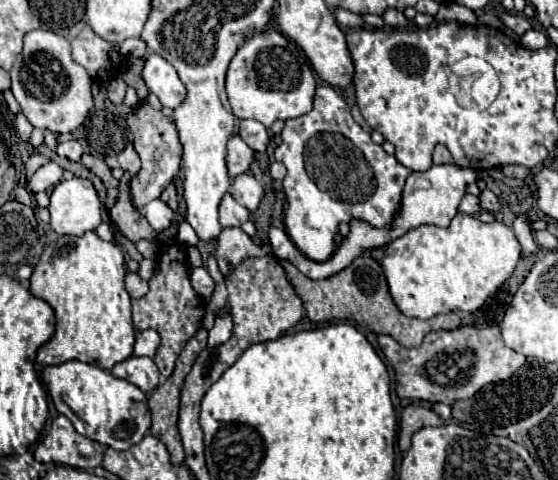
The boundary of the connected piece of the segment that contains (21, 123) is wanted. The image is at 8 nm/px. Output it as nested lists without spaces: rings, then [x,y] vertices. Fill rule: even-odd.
[[[20,112],[20,114],[16,114],[16,130],[18,130],[20,138],[22,138],[24,142],[28,142],[30,132],[32,132],[32,124],[28,122],[28,118],[26,118],[22,112]]]

